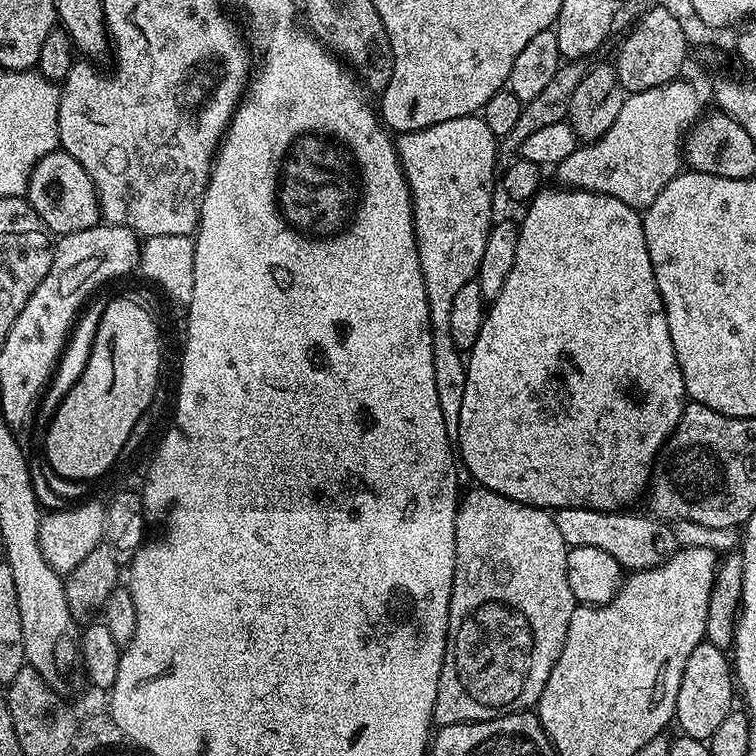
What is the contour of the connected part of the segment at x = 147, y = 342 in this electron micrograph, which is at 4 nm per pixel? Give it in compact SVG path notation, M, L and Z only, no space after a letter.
M122 299L105 303L86 370L82 370L78 382L74 382L66 398L62 398L56 407L56 413L47 421L46 464L66 479L92 482L115 460L119 461L127 440L124 428L132 428L132 412L140 412L140 404L146 404L162 338L151 332L150 321L143 316L143 309Z

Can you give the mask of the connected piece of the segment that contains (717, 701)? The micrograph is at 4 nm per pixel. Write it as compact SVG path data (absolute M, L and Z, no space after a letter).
M707 642L697 646L686 662L686 670L682 670L682 682L678 686L674 720L677 725L680 723L679 731L707 742L726 719L726 714L733 712L732 692L734 696L734 668L729 653Z

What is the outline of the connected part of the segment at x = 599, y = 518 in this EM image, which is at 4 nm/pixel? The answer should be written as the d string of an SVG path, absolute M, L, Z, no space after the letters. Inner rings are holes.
M566 506L555 509L556 525L562 534L562 542L566 542L569 548L578 546L594 546L597 550L606 550L614 562L620 564L621 569L629 573L650 570L662 562L666 562L678 550L676 539L674 538L674 527L669 521L661 520L655 515L635 516L632 510L621 510L619 512L599 512L593 508L583 508L582 506Z

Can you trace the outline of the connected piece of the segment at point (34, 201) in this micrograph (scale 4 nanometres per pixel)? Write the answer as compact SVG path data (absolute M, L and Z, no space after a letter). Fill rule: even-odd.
M63 150L46 154L32 167L26 193L28 205L42 218L49 233L69 236L78 230L90 230L101 223L100 199L94 182L78 161Z

